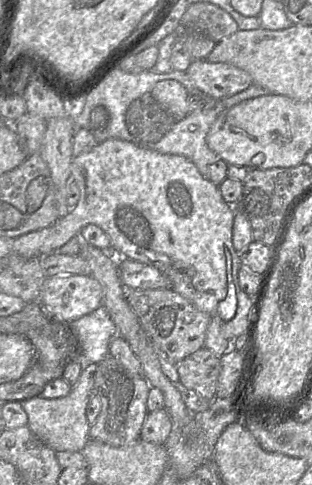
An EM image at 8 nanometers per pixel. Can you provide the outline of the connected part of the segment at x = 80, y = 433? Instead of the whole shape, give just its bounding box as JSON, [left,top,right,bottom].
[22,363,97,451]

